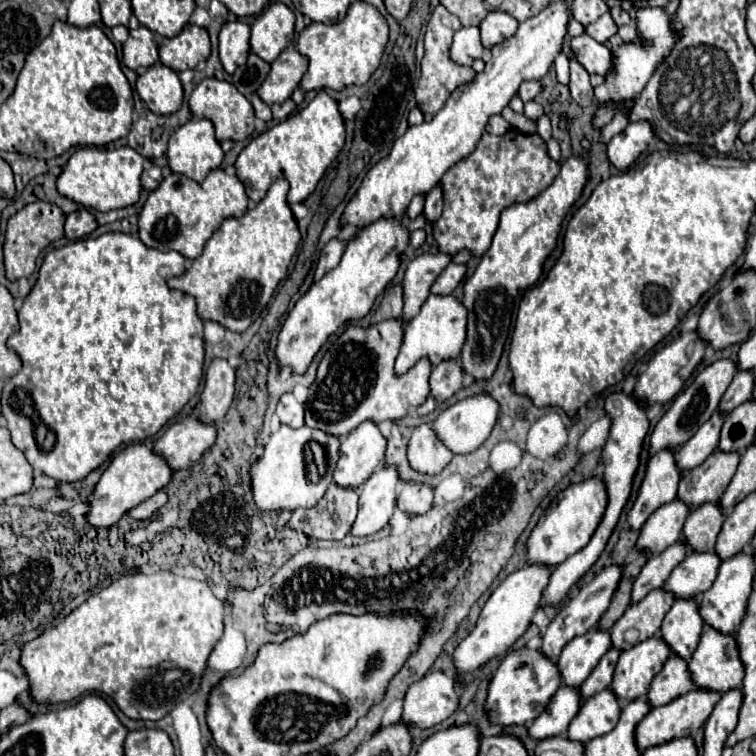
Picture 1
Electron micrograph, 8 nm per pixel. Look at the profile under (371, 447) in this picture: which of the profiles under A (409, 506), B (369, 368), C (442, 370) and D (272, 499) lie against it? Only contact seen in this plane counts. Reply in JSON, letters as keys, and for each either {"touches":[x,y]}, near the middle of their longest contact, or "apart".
{"A":"apart","B":{"touches":[358,426]},"C":"apart","D":{"touches":[336,460]}}

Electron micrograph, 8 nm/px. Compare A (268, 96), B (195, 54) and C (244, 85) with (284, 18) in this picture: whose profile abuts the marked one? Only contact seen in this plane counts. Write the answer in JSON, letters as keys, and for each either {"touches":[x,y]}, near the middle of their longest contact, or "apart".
{"A":{"touches":[281,52]},"B":"apart","C":{"touches":[260,58]}}

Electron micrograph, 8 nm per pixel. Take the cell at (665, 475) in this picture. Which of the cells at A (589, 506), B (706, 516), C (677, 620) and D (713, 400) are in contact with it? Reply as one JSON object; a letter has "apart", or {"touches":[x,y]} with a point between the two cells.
{"A":"apart","B":"apart","C":"apart","D":{"touches":[664,448]}}

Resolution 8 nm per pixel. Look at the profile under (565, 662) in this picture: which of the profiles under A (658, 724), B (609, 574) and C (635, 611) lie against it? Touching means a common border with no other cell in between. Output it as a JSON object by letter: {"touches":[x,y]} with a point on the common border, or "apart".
{"A":"apart","B":{"touches":[573,638]},"C":{"touches":[610,637]}}

